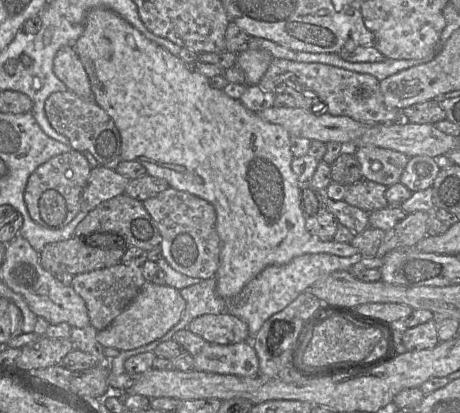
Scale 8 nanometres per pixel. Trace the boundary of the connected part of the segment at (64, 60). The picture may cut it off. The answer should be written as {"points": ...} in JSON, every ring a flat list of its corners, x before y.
{"points":[[65,46,56,53,53,71,68,90,86,100,94,100,89,78,73,47]]}

